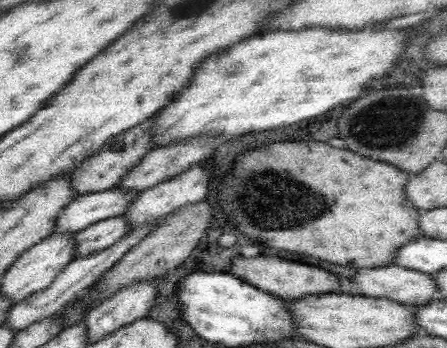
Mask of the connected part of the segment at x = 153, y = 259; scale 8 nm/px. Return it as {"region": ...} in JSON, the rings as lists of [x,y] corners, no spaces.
{"region":[[[202,201],[194,203],[194,205],[180,207],[178,211],[170,213],[166,223],[148,232],[136,245],[130,247],[116,263],[105,269],[104,273],[101,273],[100,277],[80,295],[74,300],[70,300],[63,308],[53,314],[53,319],[57,319],[57,323],[59,323],[59,329],[68,329],[68,327],[83,323],[83,319],[92,309],[102,305],[106,299],[114,297],[120,289],[134,285],[134,283],[144,283],[148,279],[155,279],[164,275],[166,271],[174,269],[176,265],[180,265],[200,239],[208,226],[209,219],[210,207]]]}

